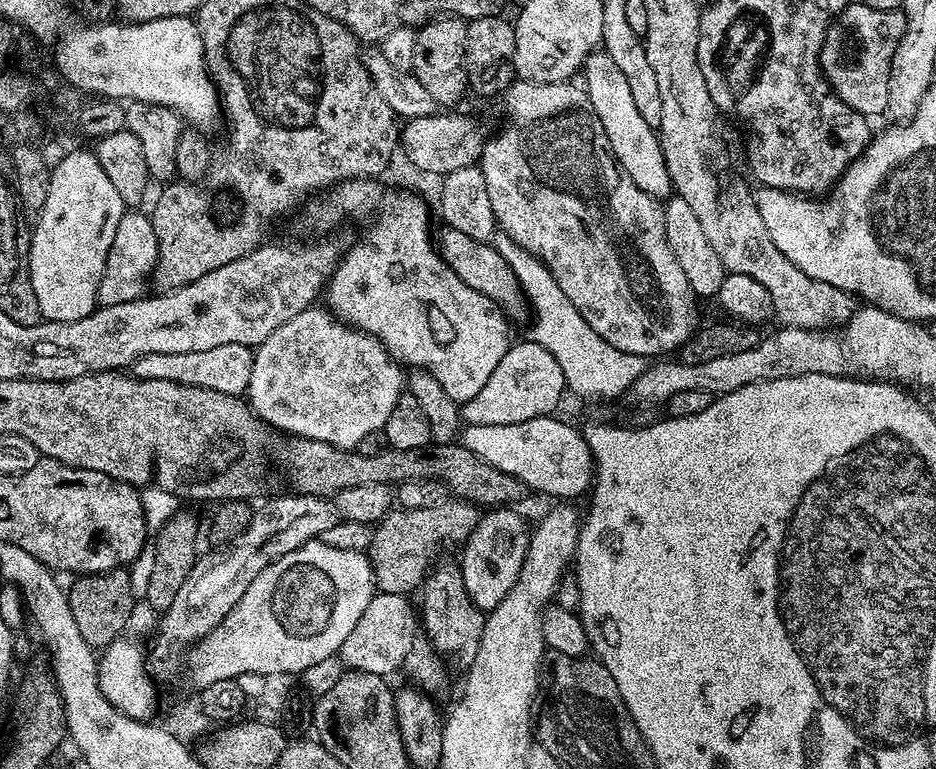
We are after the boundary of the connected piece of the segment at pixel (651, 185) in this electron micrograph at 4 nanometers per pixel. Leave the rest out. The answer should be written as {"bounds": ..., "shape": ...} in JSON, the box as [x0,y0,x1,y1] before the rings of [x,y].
{"bounds":[582,50,674,201],"shape":[[[595,50],[584,60],[583,74],[582,87],[590,98],[594,114],[598,114],[602,122],[602,130],[606,130],[606,138],[616,161],[634,182],[634,186],[638,186],[638,190],[650,194],[655,200],[667,201],[673,195],[674,189],[660,149],[660,137],[657,129],[650,127],[639,113],[622,70],[618,70],[618,65],[608,52]]]}

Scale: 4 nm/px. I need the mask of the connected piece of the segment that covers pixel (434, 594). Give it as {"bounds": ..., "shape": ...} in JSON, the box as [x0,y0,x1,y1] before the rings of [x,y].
{"bounds":[418,563,485,670],"shape":[[[437,563],[434,570],[429,571],[428,577],[424,579],[422,591],[419,593],[421,596],[418,620],[419,623],[420,620],[424,623],[424,632],[433,644],[429,645],[451,667],[453,664],[460,670],[466,670],[474,662],[474,654],[478,654],[478,642],[484,629],[485,613],[475,608],[472,599],[466,594],[459,563],[439,564]]]}

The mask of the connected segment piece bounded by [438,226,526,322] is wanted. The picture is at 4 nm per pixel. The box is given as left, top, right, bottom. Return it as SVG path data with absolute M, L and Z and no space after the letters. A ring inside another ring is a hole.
M447 226L441 227L441 229L441 232L438 232L438 251L450 266L450 270L454 270L454 274L462 282L466 282L466 286L470 286L470 290L478 290L482 294L486 294L486 298L490 298L509 321L516 322L523 316L525 319L524 291L514 278L508 264L496 252L495 247L488 242L477 242L472 238L466 238L466 234L462 234L462 230L454 230Z

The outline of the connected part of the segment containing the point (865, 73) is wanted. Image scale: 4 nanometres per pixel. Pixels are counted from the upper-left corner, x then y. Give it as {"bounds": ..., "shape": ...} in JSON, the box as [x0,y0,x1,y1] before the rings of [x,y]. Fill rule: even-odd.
{"bounds":[820,2,907,118],"shape":[[[849,2],[837,12],[820,51],[820,70],[829,88],[846,106],[869,118],[884,116],[888,111],[887,79],[890,78],[891,59],[899,40],[907,28],[903,11],[879,12],[870,10],[863,2]]]}

